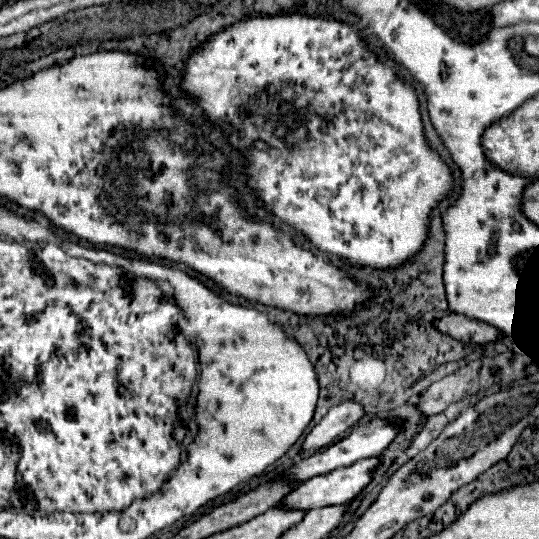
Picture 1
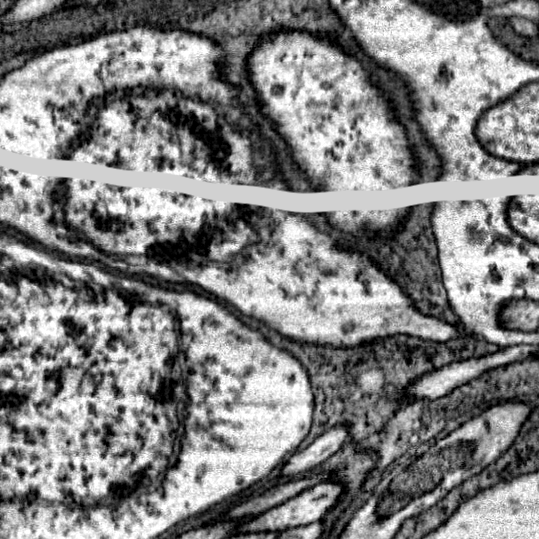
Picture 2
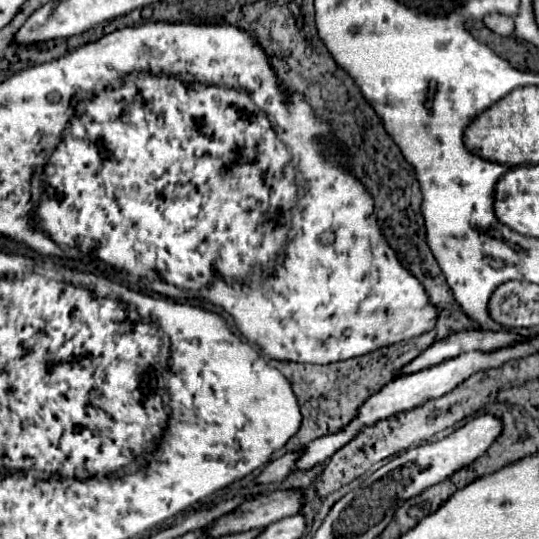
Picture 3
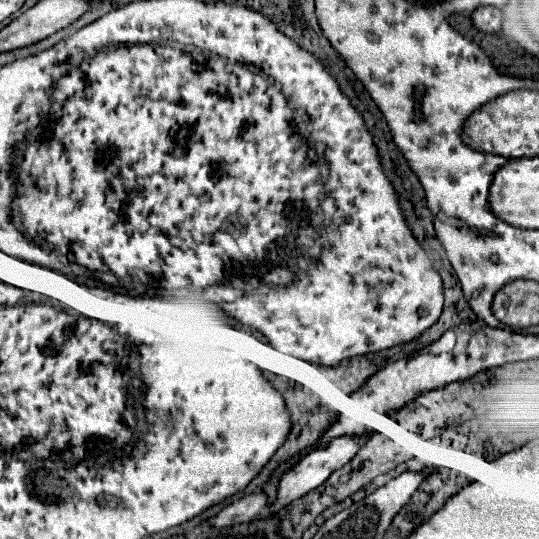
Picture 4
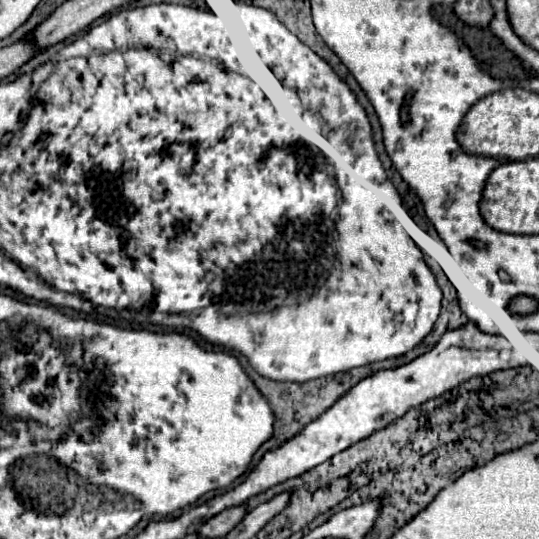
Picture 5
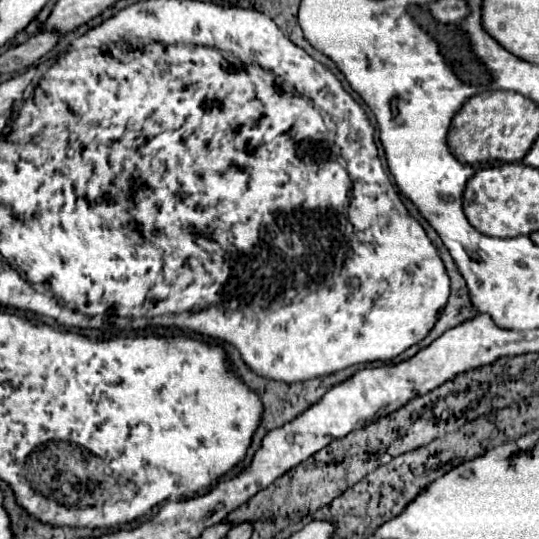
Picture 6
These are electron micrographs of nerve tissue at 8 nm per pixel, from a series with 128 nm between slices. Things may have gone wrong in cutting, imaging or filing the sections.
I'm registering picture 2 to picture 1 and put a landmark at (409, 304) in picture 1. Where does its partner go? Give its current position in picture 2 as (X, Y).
(409, 310)

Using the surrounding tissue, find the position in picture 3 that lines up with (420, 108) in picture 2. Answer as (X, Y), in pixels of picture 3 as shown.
(416, 115)

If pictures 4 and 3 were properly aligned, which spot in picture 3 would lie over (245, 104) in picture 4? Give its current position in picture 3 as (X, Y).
(246, 113)

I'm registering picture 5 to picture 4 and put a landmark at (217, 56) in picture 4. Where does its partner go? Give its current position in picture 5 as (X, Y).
(206, 71)

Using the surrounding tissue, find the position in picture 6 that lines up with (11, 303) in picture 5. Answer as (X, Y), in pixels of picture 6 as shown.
(21, 305)

